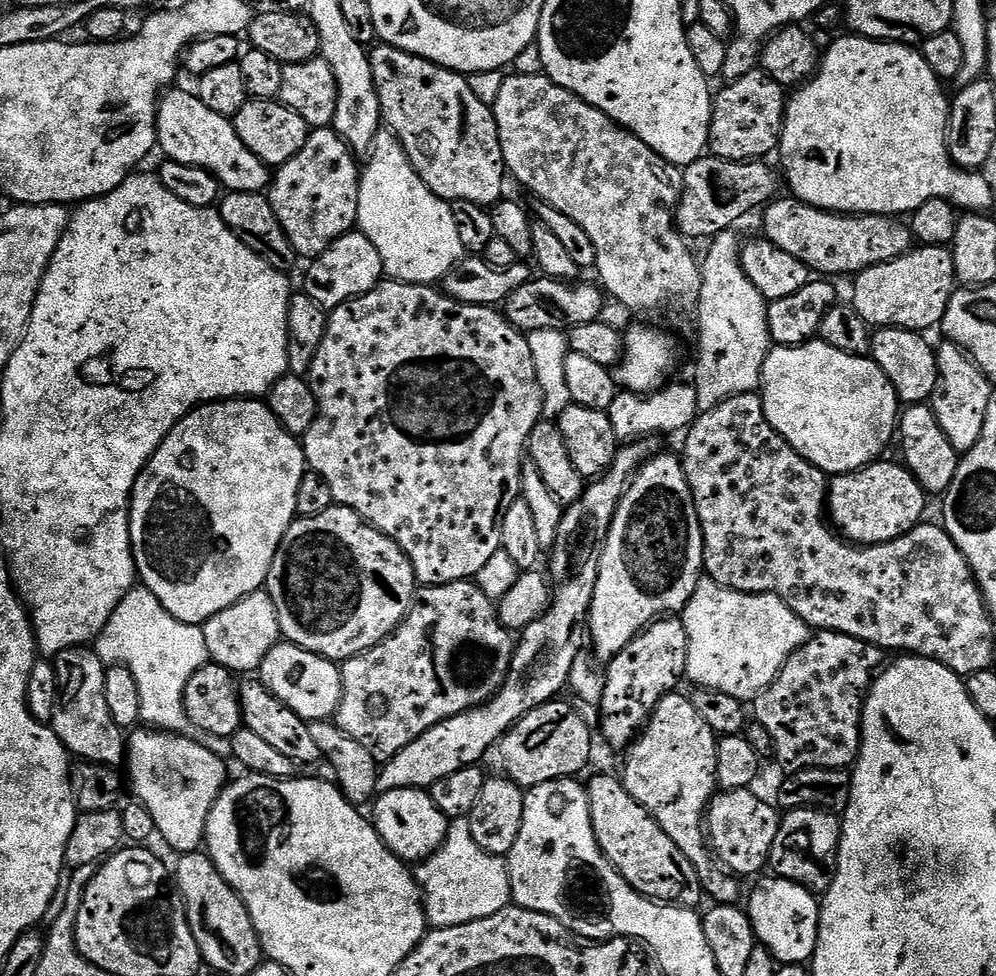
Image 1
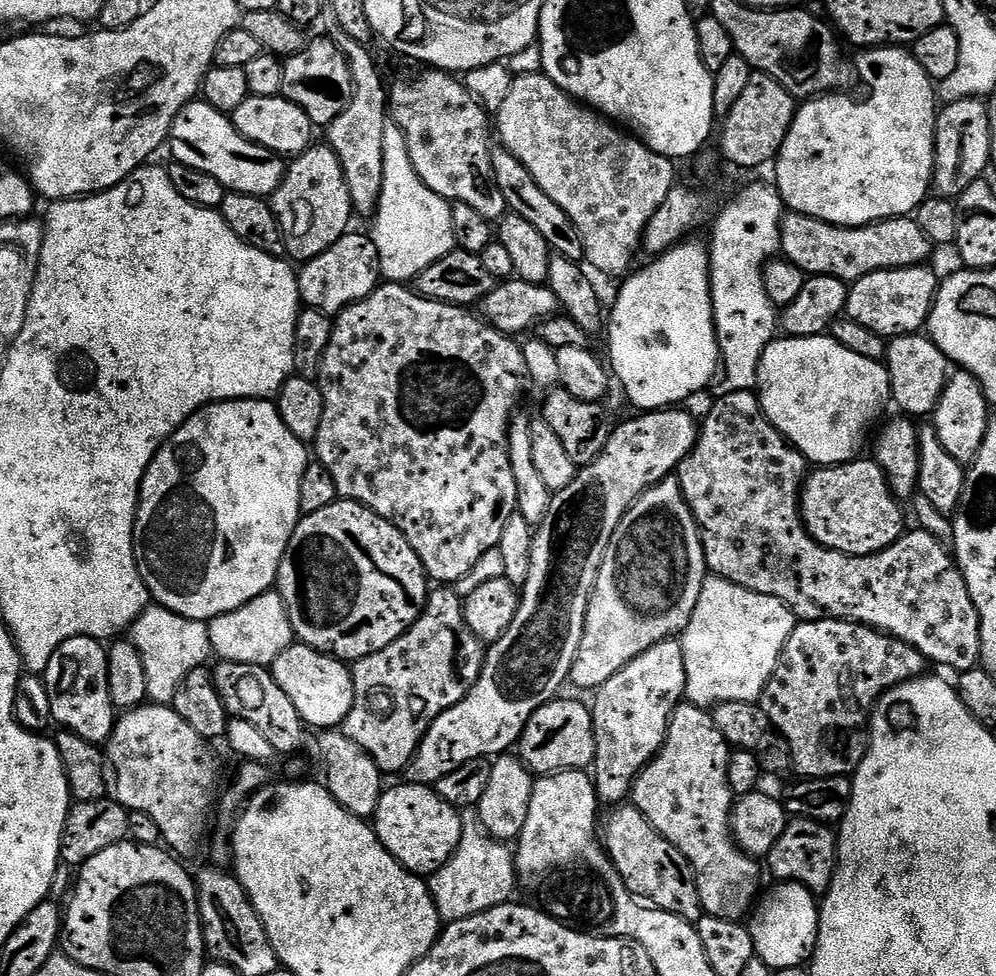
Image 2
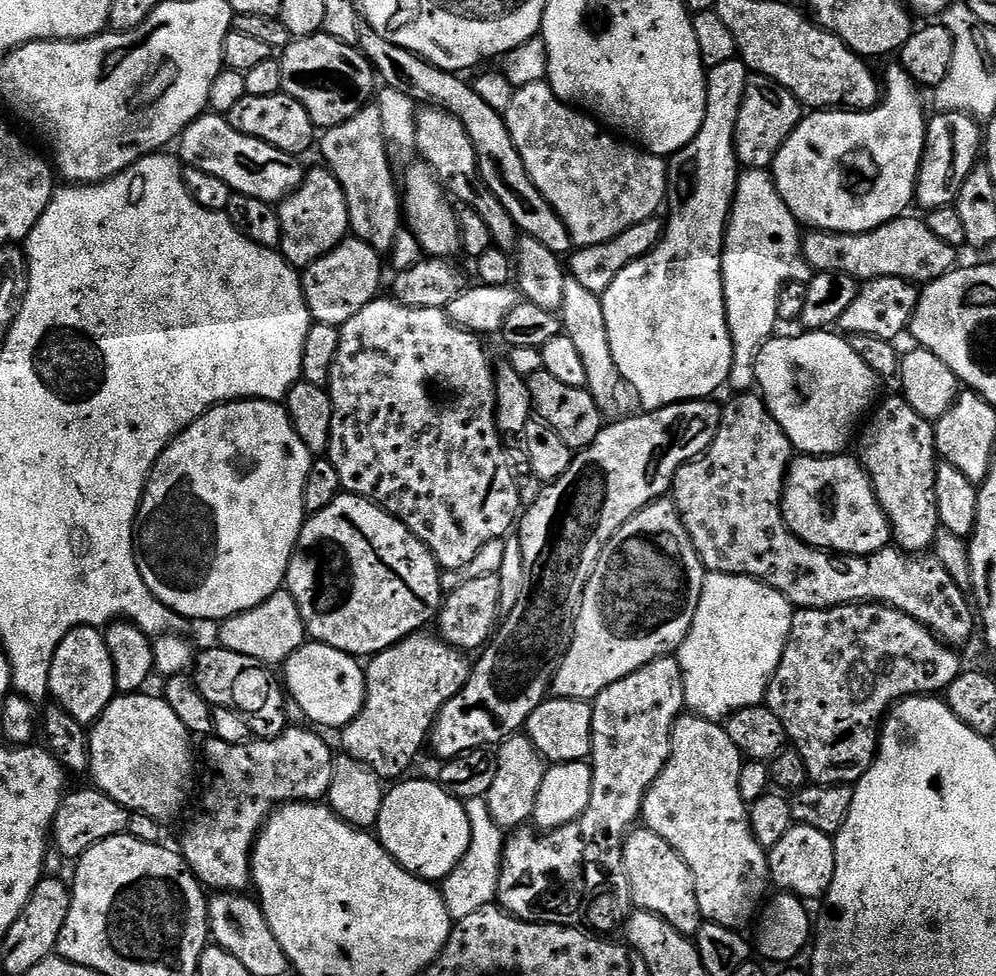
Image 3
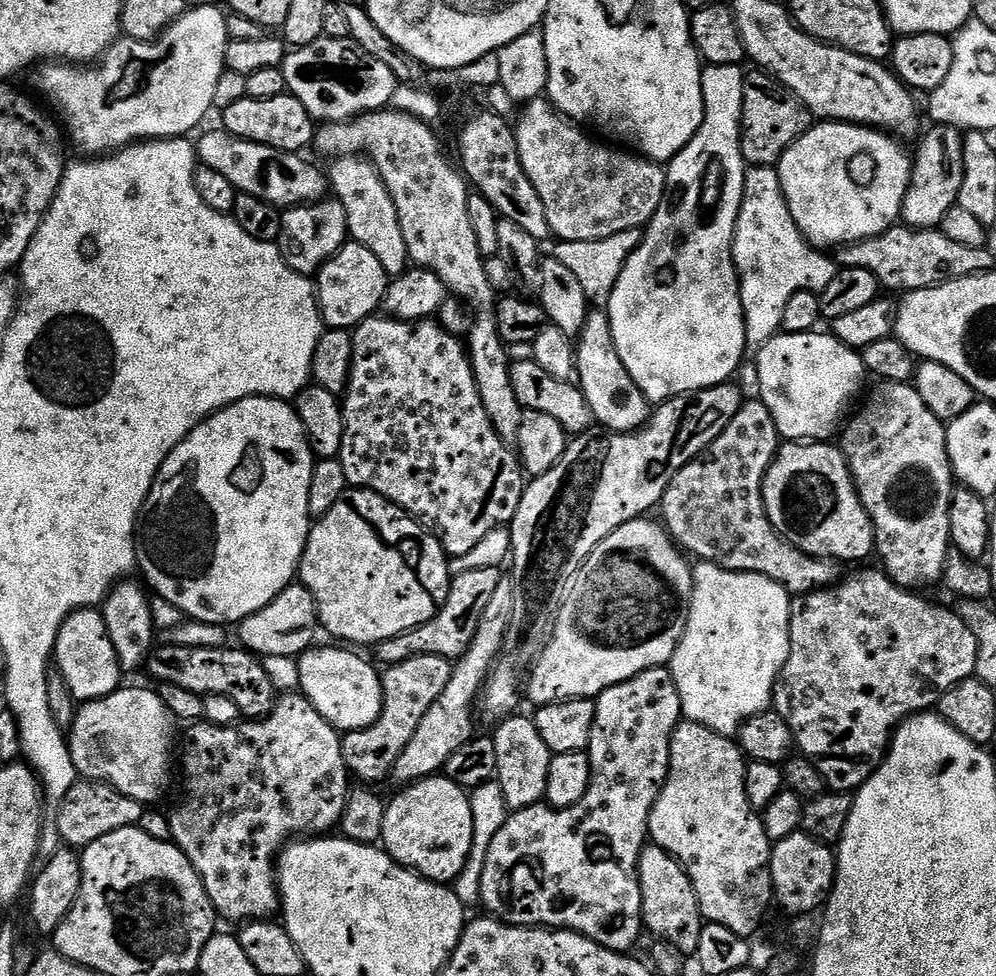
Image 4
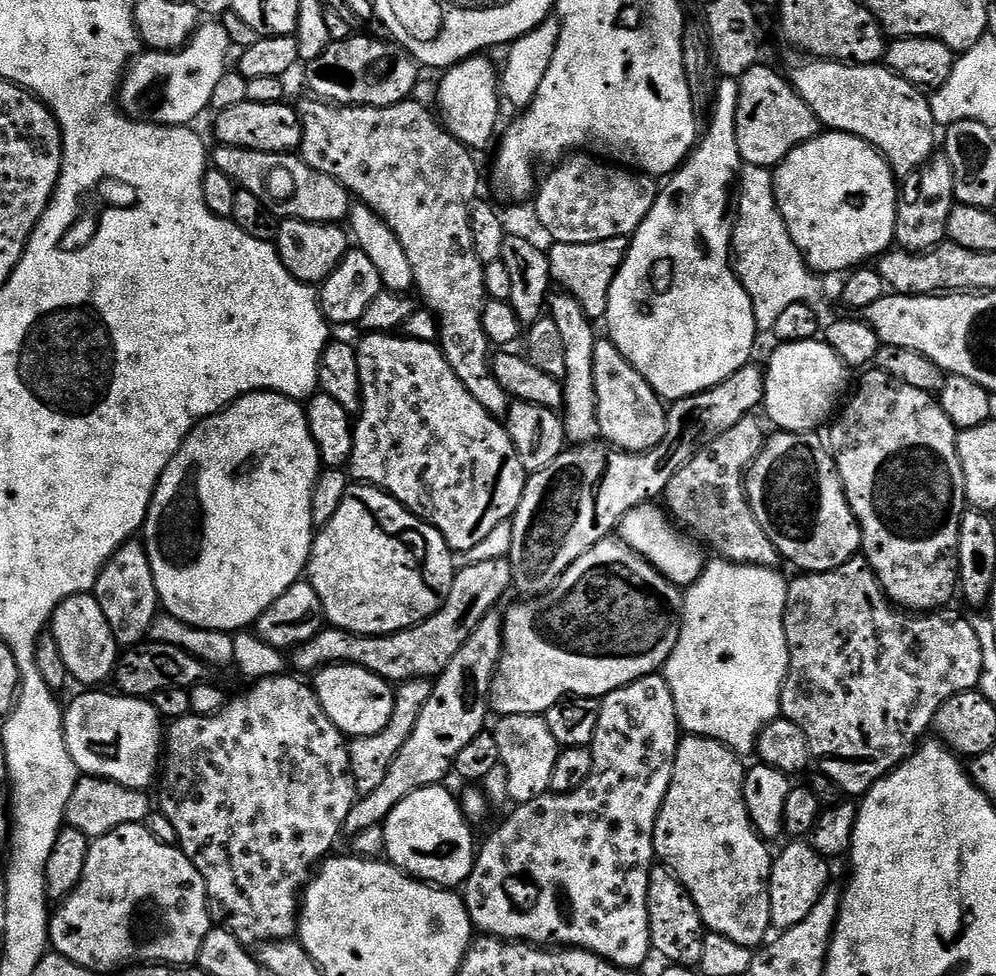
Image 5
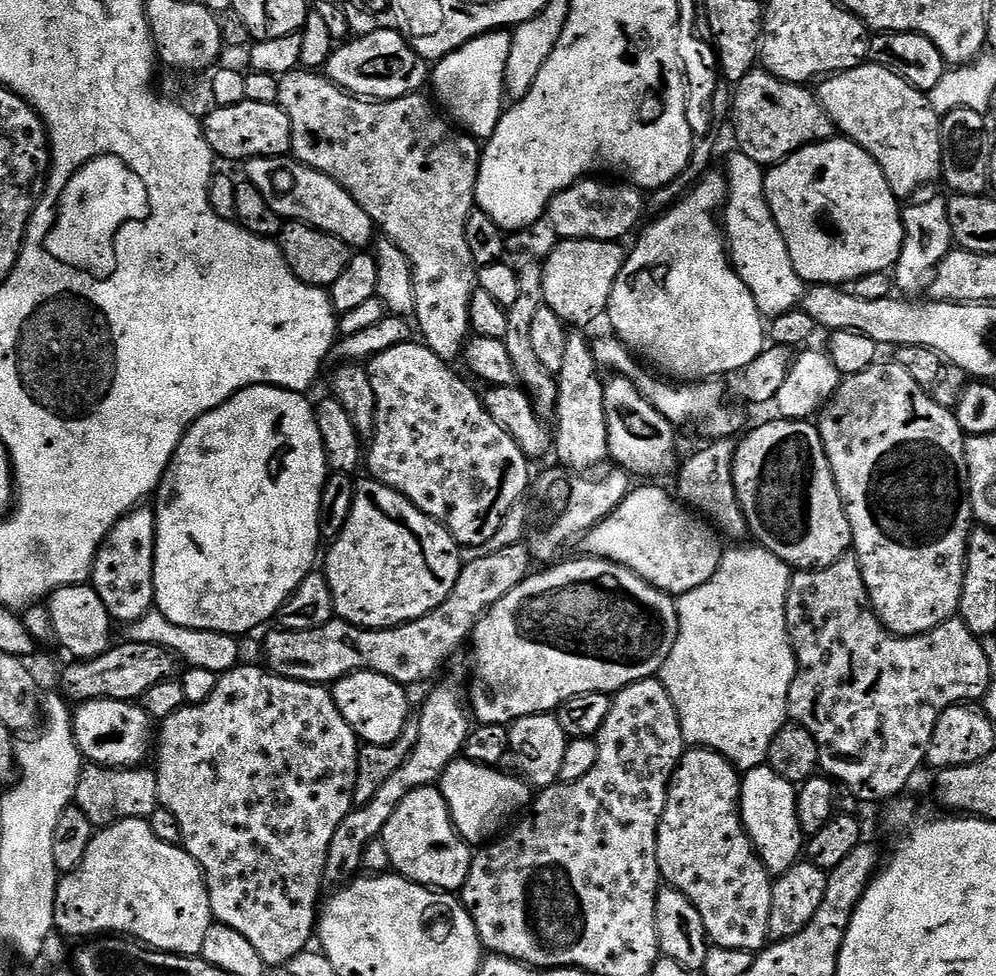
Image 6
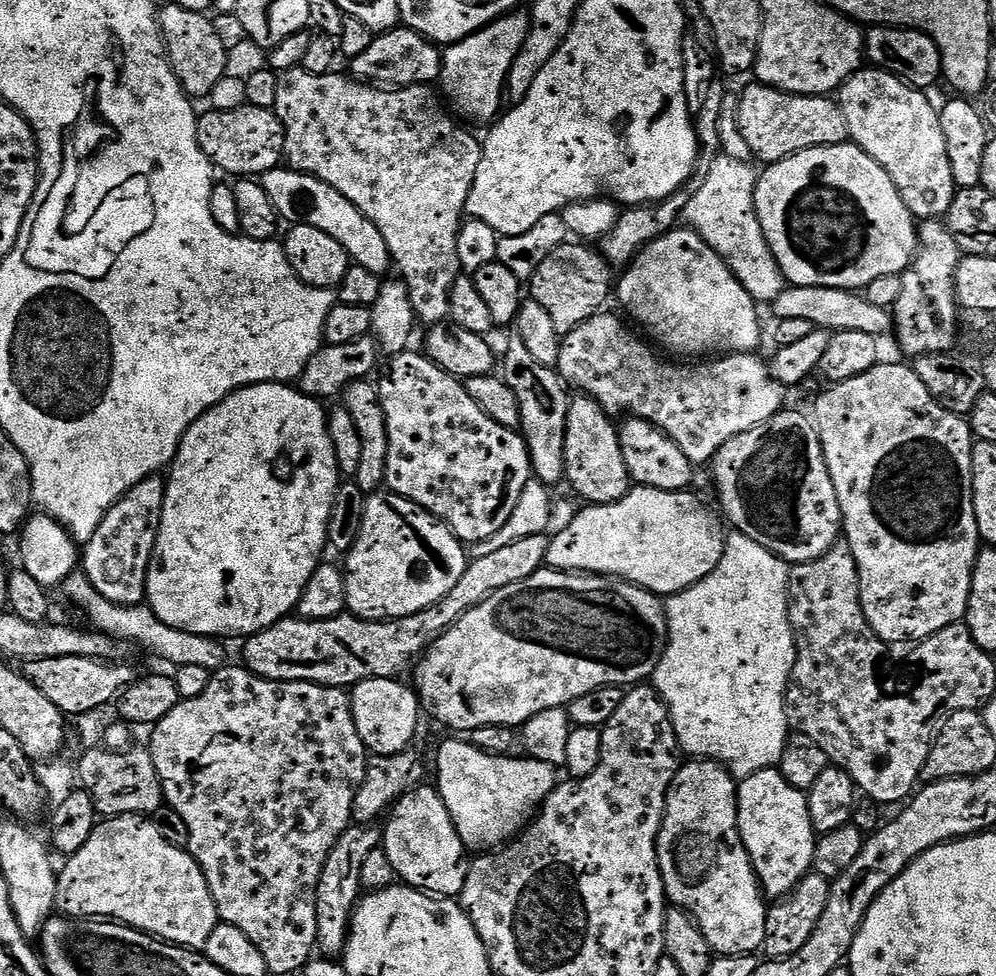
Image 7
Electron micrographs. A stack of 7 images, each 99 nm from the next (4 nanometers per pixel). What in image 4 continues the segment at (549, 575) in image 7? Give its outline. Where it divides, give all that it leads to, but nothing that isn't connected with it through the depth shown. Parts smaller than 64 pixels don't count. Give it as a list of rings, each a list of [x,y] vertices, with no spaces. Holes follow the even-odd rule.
[[[652,518],[631,520],[618,526],[578,570],[548,645],[532,666],[526,683],[527,703],[529,700],[532,706],[543,706],[559,704],[562,700],[595,698],[610,686],[671,661],[690,614],[693,565],[688,564],[689,557],[668,535],[663,523],[656,521],[655,524],[648,519]]]

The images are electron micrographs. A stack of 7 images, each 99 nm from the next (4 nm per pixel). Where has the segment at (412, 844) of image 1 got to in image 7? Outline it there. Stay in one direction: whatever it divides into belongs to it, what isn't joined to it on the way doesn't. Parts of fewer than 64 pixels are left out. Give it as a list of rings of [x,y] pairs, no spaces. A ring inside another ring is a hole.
[[[435,787],[416,788],[404,793],[396,801],[387,817],[388,825],[382,828],[382,847],[386,858],[390,858],[390,866],[394,866],[397,877],[409,888],[419,888],[421,892],[427,892],[441,898],[459,897],[466,882],[469,861],[464,860],[466,849],[462,838],[458,838],[456,823],[450,818],[446,810],[446,802],[442,802],[439,791]]]

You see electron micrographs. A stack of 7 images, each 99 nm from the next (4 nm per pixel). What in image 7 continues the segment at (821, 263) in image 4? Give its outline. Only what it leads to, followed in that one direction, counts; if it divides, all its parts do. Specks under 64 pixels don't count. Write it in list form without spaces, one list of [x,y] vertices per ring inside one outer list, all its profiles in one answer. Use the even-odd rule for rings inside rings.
[[[723,154],[716,156],[710,166],[710,174],[706,174],[706,183],[698,194],[694,194],[694,198],[690,198],[682,220],[723,258],[753,300],[768,306],[778,298],[778,294],[784,292],[786,281],[758,222],[754,206],[758,172],[752,167],[746,161]]]

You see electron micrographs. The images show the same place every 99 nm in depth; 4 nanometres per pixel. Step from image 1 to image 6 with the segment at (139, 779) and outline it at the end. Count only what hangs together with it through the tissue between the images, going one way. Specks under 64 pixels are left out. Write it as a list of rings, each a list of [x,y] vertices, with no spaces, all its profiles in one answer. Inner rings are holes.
[[[85,700],[72,713],[72,729],[81,757],[107,768],[141,765],[147,750],[148,753],[150,750],[150,727],[152,721],[144,709],[127,700]]]

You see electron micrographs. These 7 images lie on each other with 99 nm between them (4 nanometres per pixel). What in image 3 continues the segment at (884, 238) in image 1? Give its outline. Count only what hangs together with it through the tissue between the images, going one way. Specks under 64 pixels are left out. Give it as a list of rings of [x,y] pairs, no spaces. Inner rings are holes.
[[[913,214],[899,216],[896,220],[891,220],[888,224],[878,226],[869,232],[821,232],[812,230],[803,237],[802,247],[810,261],[813,273],[817,272],[837,272],[852,276],[857,282],[867,282],[878,278],[902,278],[911,280],[917,285],[923,286],[930,280],[937,280],[940,276],[945,276],[947,272],[957,267],[957,249],[951,248],[942,238],[930,230],[927,219],[920,220]]]

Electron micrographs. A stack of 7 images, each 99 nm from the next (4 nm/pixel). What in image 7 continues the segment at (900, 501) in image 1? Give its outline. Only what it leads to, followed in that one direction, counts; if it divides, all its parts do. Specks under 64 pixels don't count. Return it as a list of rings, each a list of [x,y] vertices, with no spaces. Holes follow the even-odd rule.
[[[782,410],[774,418],[762,422],[734,438],[730,438],[730,442],[726,442],[721,446],[715,456],[712,457],[710,461],[710,475],[714,485],[714,493],[716,492],[717,498],[720,499],[721,509],[719,508],[719,511],[722,513],[723,519],[729,525],[732,523],[731,527],[735,531],[742,533],[746,538],[754,538],[754,542],[758,542],[758,546],[770,550],[775,556],[779,556],[785,564],[791,566],[793,564],[805,564],[811,560],[822,558],[822,554],[826,554],[831,548],[837,547],[839,540],[836,539],[841,539],[842,536],[842,521],[840,518],[840,507],[838,506],[838,494],[834,494],[834,482],[830,478],[830,470],[826,466],[826,458],[816,433],[816,425],[809,417],[807,420],[802,413],[788,411]]]

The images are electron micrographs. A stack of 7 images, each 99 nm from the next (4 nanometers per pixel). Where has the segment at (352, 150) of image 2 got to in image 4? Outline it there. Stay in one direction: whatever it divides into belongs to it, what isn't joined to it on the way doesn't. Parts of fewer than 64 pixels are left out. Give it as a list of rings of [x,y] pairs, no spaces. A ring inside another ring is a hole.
[[[361,155],[341,156],[333,159],[331,164],[332,169],[327,169],[326,175],[335,199],[346,210],[349,237],[355,243],[366,246],[366,250],[374,250],[389,277],[401,276],[410,267],[406,238],[402,234],[402,222],[398,222],[398,210],[394,210],[394,198],[380,177],[380,171],[368,157]]]

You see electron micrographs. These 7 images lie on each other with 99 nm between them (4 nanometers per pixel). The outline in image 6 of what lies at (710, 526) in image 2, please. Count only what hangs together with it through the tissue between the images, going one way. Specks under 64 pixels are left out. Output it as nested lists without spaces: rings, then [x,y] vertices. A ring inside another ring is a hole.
[[[725,438],[712,440],[705,448],[698,449],[685,464],[683,461],[679,465],[680,477],[676,480],[674,492],[689,509],[695,510],[703,519],[707,520],[721,537],[729,536],[732,542],[744,542],[749,539],[750,533],[746,516],[742,514],[738,496],[734,490],[732,478],[732,463],[736,446],[735,439]]]

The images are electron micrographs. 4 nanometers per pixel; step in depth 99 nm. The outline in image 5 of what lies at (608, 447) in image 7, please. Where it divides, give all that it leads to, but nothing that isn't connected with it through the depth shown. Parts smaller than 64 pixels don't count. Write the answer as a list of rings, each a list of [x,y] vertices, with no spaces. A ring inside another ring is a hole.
[[[563,290],[553,291],[549,295],[547,311],[550,313],[550,319],[558,326],[558,335],[562,337],[562,346],[566,350],[566,374],[562,381],[564,438],[572,446],[591,444],[600,436],[594,390],[594,346],[598,339],[597,325],[586,314],[586,310],[578,306],[578,298]]]

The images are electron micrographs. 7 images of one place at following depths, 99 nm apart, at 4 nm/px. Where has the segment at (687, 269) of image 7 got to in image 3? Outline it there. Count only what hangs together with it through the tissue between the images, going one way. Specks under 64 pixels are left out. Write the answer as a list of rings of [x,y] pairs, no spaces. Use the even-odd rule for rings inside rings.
[[[733,62],[714,66],[707,69],[706,79],[706,118],[702,118],[702,126],[696,137],[670,160],[670,208],[672,213],[666,216],[664,234],[656,247],[642,258],[630,262],[614,282],[602,294],[604,309],[606,310],[606,328],[610,330],[610,354],[614,354],[614,363],[618,370],[622,370],[622,378],[634,386],[634,390],[640,399],[640,408],[651,410],[653,408],[665,408],[671,404],[681,404],[687,400],[706,400],[715,397],[720,387],[728,384],[728,375],[732,369],[732,335],[728,329],[728,315],[726,314],[726,302],[724,301],[724,279],[722,278],[722,258],[724,252],[724,236],[728,233],[728,215],[732,213],[732,203],[736,197],[736,181],[740,179],[741,165],[736,158],[736,123],[738,122],[738,110],[742,106],[744,91],[748,85],[749,77],[743,63]]]

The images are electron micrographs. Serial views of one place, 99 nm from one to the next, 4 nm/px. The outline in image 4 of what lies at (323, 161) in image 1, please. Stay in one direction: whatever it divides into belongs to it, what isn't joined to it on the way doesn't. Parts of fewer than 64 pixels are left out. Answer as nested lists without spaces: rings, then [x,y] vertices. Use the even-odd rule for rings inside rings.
[[[325,198],[314,204],[301,203],[282,215],[282,234],[278,241],[280,253],[285,262],[303,276],[315,277],[349,240],[346,210],[335,198]]]

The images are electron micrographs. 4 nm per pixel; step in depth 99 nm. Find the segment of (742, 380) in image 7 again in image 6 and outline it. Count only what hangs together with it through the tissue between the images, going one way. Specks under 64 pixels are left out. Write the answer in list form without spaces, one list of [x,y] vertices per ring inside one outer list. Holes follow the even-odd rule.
[[[607,335],[601,340],[593,339],[591,341],[592,353],[597,365],[604,370],[609,368],[609,373],[625,376],[627,380],[634,382],[634,386],[643,394],[646,402],[650,402],[650,406],[654,406],[654,410],[658,410],[658,414],[662,414],[662,418],[666,418],[673,426],[704,424],[704,432],[712,440],[722,440],[737,435],[735,433],[736,416],[728,409],[728,404],[724,401],[724,388],[720,385],[723,383],[719,379],[699,382],[669,382],[664,378],[655,380],[651,376],[653,373],[637,359],[632,349],[627,348],[623,342],[616,339],[615,335]]]

